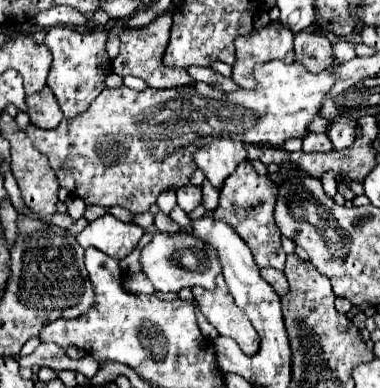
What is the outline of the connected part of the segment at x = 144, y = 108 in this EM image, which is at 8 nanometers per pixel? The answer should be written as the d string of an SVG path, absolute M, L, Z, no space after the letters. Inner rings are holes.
M263 62L253 68L253 78L257 82L255 90L239 88L225 94L209 84L195 82L193 88L197 98L191 98L191 84L169 90L147 88L143 92L135 92L127 86L105 88L91 102L85 114L63 120L53 130L29 124L25 134L31 138L33 146L37 146L37 150L49 158L51 168L57 172L59 186L69 194L83 198L87 206L123 206L133 214L141 214L147 212L149 206L157 202L157 196L169 186L189 184L189 176L195 172L195 168L189 168L189 152L195 152L211 138L231 138L247 144L269 144L281 148L285 140L303 136L307 132L307 124L319 114L325 92L329 92L329 86L333 86L333 70L335 68L329 68L321 74L309 74L303 66L297 66L297 62ZM191 110L201 112L203 116L191 116Z

